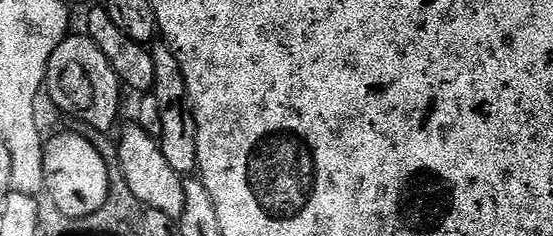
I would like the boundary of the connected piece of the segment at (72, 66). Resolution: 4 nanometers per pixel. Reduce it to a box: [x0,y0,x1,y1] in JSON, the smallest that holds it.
[44,33,124,131]

